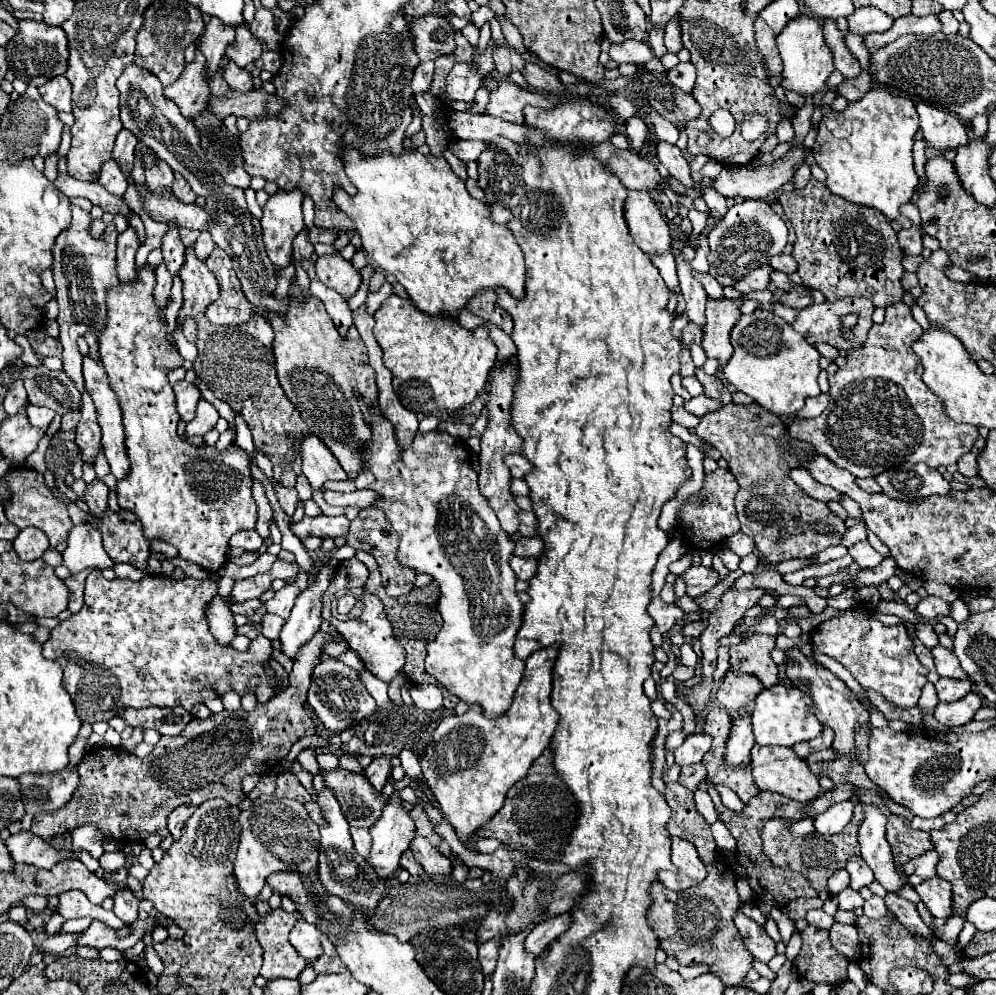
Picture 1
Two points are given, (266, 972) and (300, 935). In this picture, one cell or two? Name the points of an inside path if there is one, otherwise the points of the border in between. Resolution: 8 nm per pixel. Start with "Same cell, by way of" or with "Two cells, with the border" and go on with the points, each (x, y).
Two cells, with the border (303, 919), (297, 920), (295, 927), (289, 934), (289, 942), (297, 949), (297, 952), (304, 958), (304, 961), (309, 963)

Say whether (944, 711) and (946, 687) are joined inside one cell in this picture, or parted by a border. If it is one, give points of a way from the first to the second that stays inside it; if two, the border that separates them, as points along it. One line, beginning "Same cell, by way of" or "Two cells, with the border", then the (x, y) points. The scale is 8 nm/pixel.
Two cells, with the border (938, 701), (956, 702), (957, 700), (962, 700), (969, 692), (972, 692), (974, 689)

